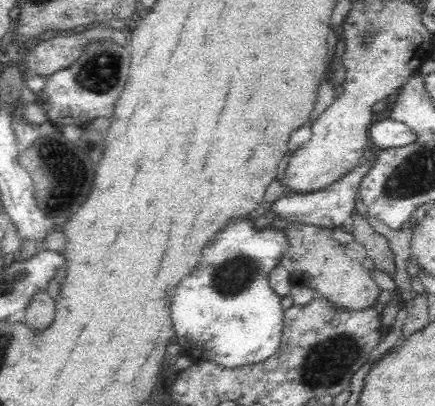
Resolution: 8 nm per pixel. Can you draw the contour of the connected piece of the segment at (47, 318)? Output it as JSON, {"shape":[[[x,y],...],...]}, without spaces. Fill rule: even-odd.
{"shape":[[[40,290],[31,297],[27,305],[24,325],[35,335],[42,335],[42,332],[52,325],[55,315],[55,299],[52,299],[45,290]]]}

